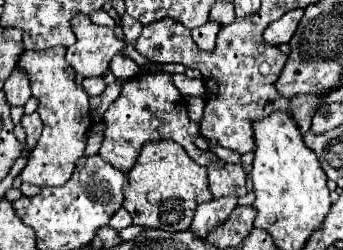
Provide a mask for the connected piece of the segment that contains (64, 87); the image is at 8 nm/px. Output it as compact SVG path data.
M54 46L46 50L32 50L24 52L18 60L18 66L28 74L32 96L38 100L38 114L44 122L42 136L28 158L28 164L18 174L20 182L28 182L34 186L62 186L70 180L76 162L82 158L86 148L86 136L92 124L90 108L88 108L88 94L76 86L74 78L76 72L64 60L66 48Z

